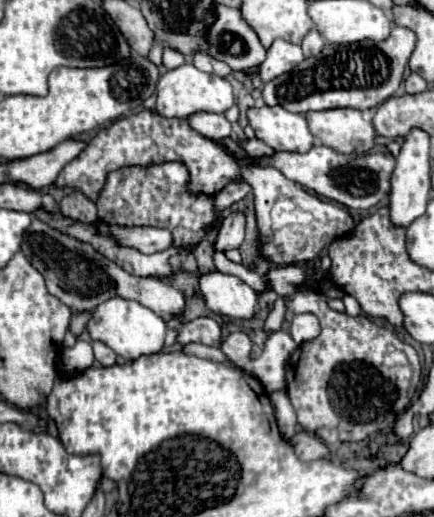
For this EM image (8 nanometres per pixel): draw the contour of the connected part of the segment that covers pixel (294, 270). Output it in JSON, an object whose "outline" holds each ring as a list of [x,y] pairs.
{"outline":[[[286,265],[286,267],[274,267],[266,271],[266,277],[270,279],[272,289],[280,295],[280,297],[288,297],[292,293],[296,293],[300,289],[300,285],[310,283],[314,285],[314,281],[306,279],[306,273],[302,269],[302,265]]]}

